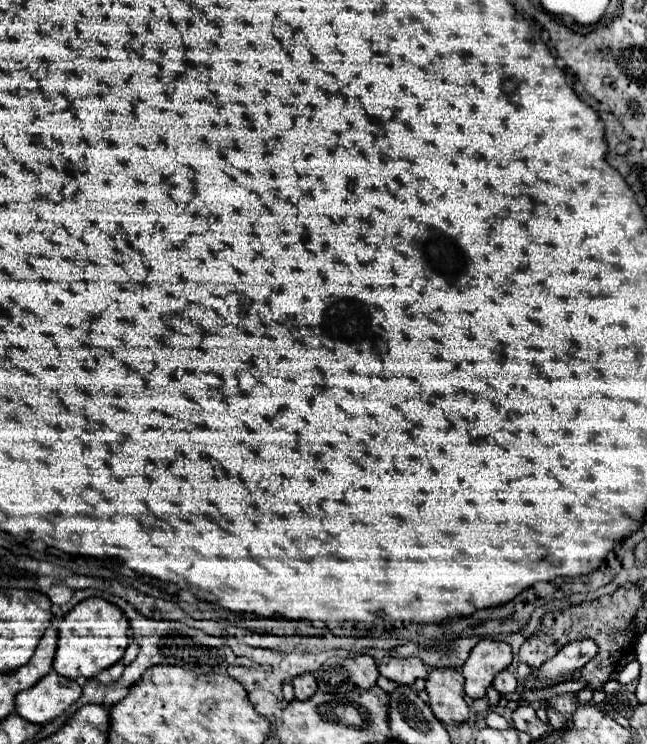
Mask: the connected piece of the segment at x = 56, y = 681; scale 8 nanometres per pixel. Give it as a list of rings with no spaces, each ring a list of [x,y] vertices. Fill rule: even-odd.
[[[49,672],[33,688],[17,694],[15,712],[33,724],[47,724],[61,716],[79,696],[81,686],[75,680]]]

